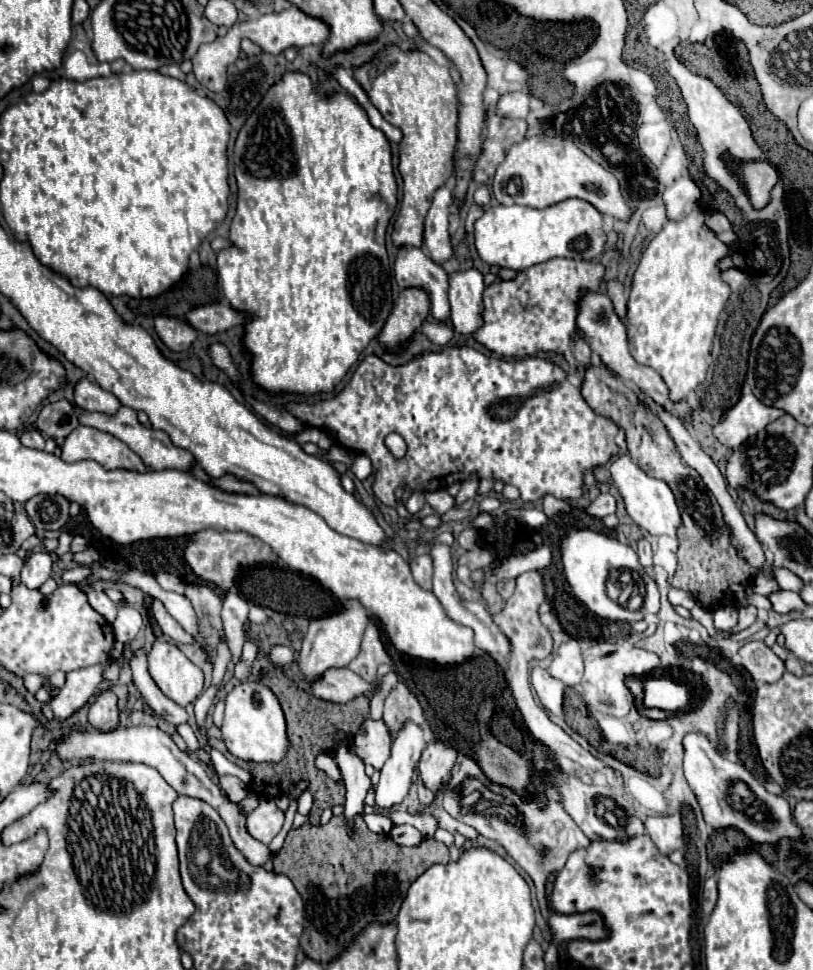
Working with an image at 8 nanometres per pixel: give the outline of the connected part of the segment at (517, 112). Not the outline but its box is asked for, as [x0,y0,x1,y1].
[495,91,531,117]

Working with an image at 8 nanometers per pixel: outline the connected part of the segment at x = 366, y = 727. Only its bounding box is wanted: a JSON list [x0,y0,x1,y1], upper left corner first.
[353,717,391,769]

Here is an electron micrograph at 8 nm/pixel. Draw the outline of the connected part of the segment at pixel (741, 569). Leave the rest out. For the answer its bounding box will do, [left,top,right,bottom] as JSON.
[581,365,755,605]

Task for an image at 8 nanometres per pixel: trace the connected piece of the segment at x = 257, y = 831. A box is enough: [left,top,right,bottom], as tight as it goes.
[247,799,285,845]

